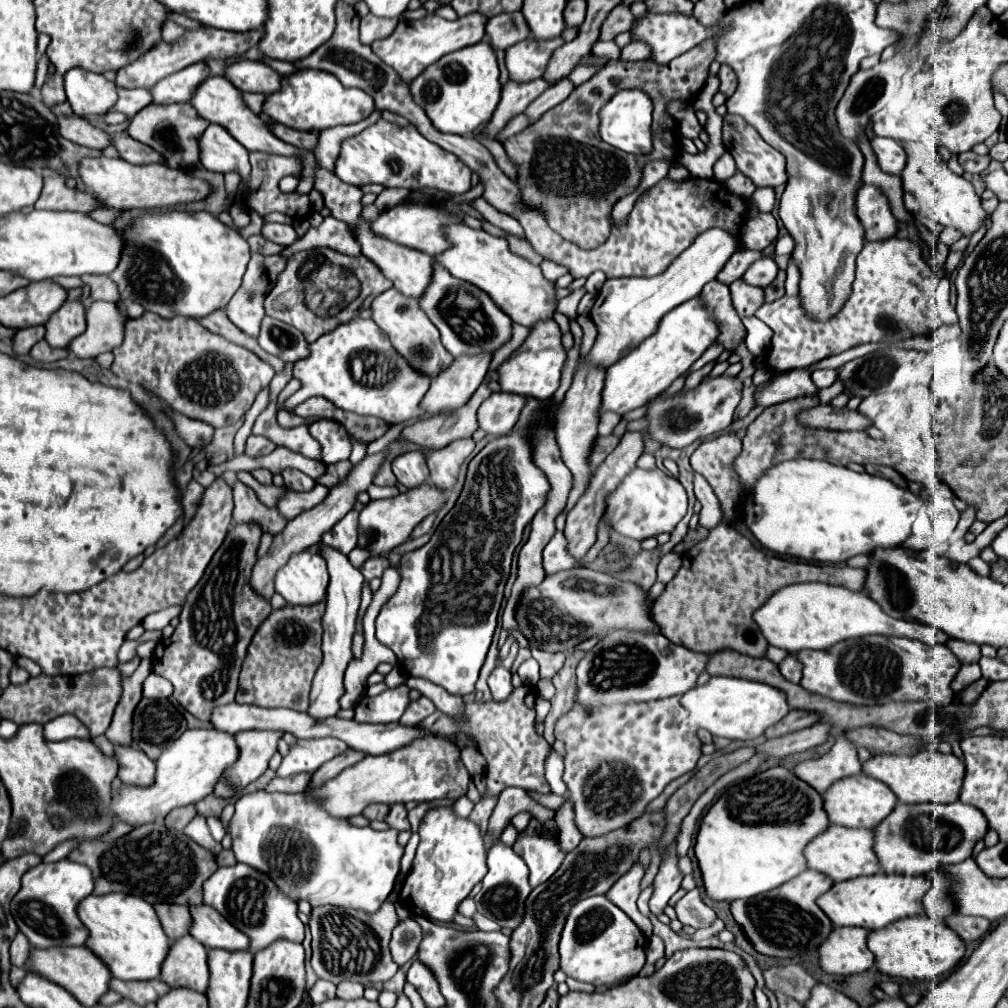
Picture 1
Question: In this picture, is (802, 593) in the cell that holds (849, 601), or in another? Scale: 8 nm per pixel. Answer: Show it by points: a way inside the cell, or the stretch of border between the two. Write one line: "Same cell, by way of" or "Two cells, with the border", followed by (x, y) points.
Same cell, by way of (826, 597)

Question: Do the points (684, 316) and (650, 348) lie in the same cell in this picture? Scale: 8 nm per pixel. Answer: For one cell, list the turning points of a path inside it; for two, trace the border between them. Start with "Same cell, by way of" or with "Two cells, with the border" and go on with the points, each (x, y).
Same cell, by way of (654, 351)

